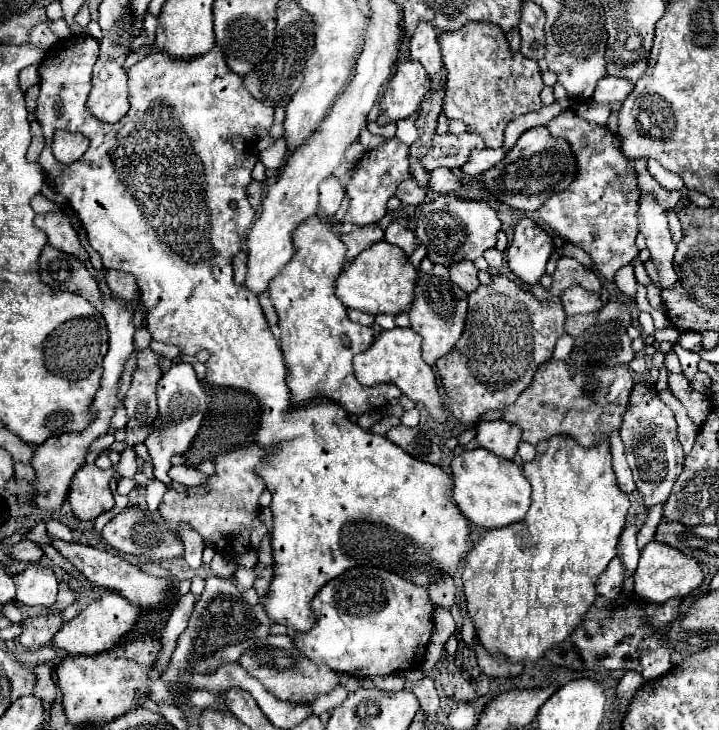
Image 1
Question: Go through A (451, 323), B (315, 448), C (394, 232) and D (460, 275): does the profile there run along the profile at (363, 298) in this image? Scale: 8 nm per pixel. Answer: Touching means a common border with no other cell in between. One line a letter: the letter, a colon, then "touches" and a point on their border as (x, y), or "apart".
A: touches (413, 291)
B: apart
C: touches (397, 246)
D: apart

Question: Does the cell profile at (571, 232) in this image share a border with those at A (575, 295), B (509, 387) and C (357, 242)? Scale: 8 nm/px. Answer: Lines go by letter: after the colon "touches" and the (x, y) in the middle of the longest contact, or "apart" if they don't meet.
A: apart
B: touches (598, 273)
C: apart

